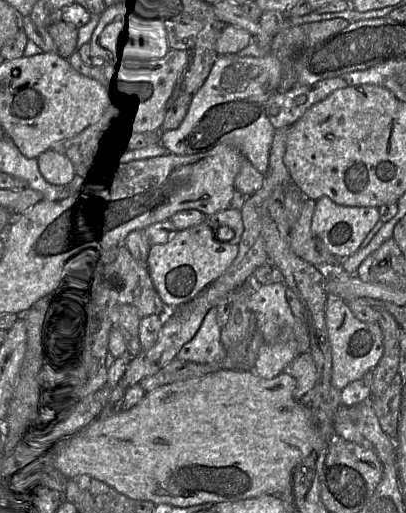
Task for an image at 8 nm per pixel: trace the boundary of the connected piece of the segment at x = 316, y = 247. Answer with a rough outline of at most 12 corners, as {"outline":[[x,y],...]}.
{"outline":[[306,198],[289,232],[293,252],[316,266],[338,265],[312,231],[315,200]]}

